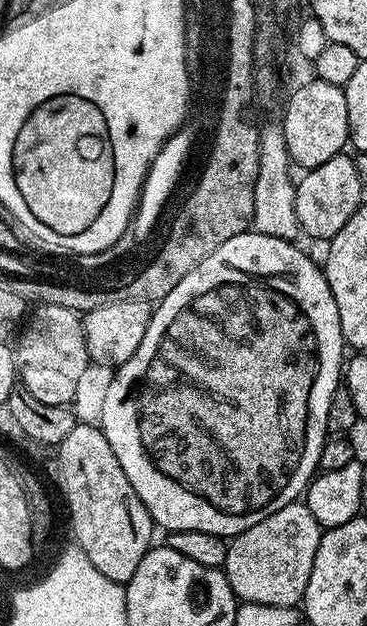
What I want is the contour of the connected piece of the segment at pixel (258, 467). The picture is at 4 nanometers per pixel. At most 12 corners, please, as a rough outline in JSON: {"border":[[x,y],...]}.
{"border":[[254,229],[152,310],[99,411],[167,533],[316,474],[320,264]]}

